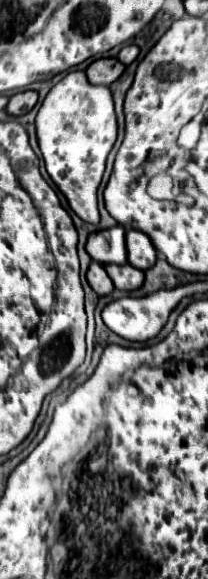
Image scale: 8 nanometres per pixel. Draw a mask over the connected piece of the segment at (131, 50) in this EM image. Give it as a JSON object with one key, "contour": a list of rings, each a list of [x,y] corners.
{"contour":[[[126,45],[126,47],[122,47],[122,49],[120,49],[118,59],[120,59],[124,65],[130,65],[130,63],[138,57],[138,53],[140,53],[140,49],[138,49],[136,45]]]}

